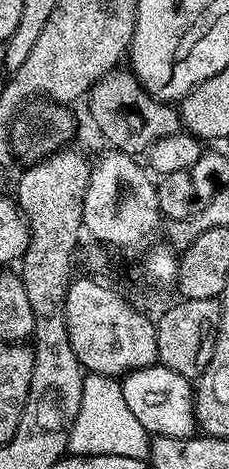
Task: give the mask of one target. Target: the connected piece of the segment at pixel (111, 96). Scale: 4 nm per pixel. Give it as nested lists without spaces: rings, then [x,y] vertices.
[[[118,67],[99,78],[88,92],[89,120],[111,141],[115,150],[138,155],[160,139],[179,132],[180,113],[177,108],[150,96],[133,72]]]

